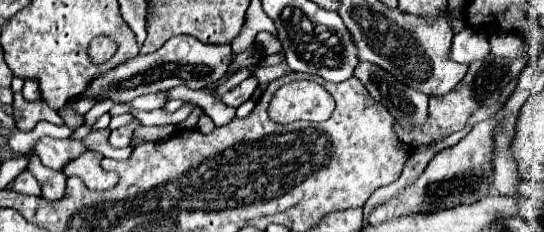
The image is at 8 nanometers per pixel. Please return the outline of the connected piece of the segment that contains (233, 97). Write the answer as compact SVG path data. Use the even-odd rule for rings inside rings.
M249 76L239 86L235 86L233 90L227 92L227 106L233 106L233 108L241 106L243 102L247 102L253 96L253 92L255 92L257 86L259 86L259 80L255 76Z

